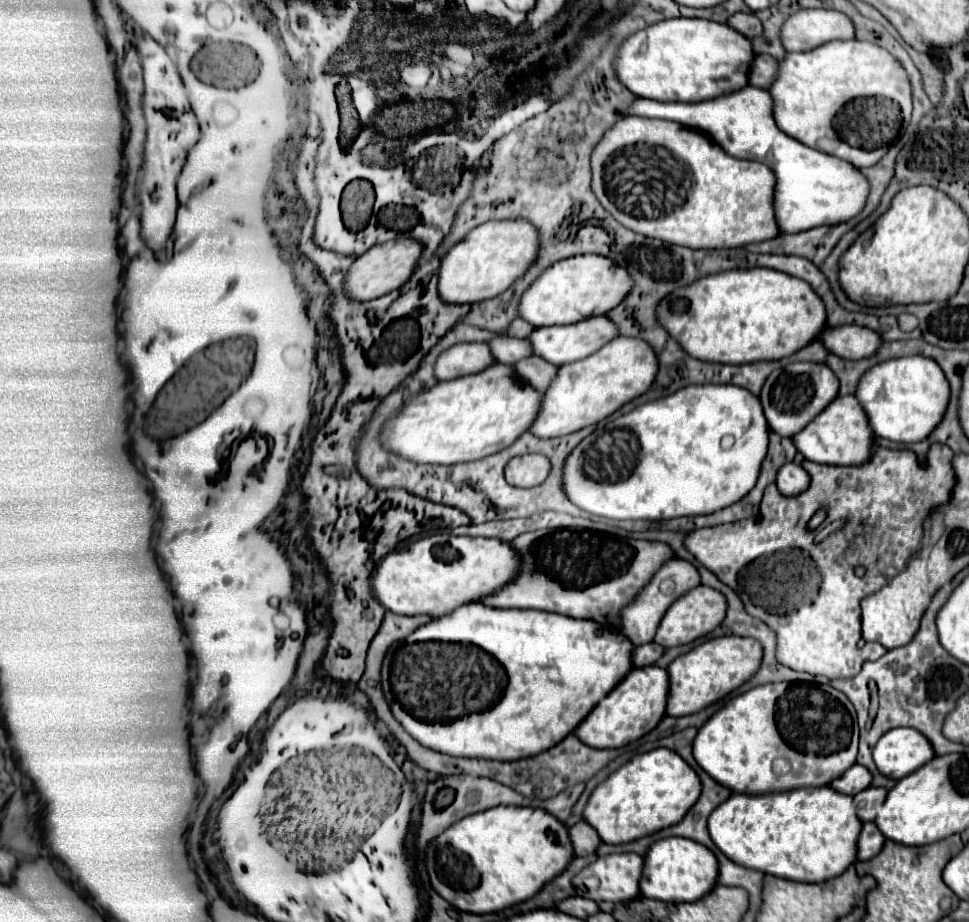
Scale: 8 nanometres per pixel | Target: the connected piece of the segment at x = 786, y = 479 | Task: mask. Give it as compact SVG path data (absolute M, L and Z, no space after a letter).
M787 463L787 465L779 467L775 483L777 483L781 493L785 493L785 495L797 495L797 493L801 493L809 485L809 475L803 473L801 465Z

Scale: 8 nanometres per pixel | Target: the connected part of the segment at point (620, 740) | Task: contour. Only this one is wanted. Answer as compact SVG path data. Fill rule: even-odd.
M655 665L649 667L633 667L619 685L603 697L593 711L577 725L573 731L579 741L587 741L587 745L597 749L617 749L635 741L649 733L665 715L665 701L667 701L667 671Z

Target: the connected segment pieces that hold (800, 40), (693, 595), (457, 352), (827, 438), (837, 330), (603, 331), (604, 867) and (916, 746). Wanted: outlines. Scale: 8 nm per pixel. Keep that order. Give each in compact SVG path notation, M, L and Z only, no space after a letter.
M799 9L781 25L785 51L809 51L835 39L853 39L855 29L847 15L831 9Z
M699 585L695 589L689 589L683 597L679 597L665 613L665 617L661 619L657 633L655 633L655 643L663 645L663 647L675 647L675 645L685 645L691 643L707 633L711 633L725 617L725 597L721 593L717 593L711 587Z
M459 343L445 349L435 361L435 379L447 381L461 375L471 375L487 369L493 361L493 355L487 343Z
M853 395L833 399L827 409L823 409L803 431L791 437L795 449L809 461L819 461L827 465L861 465L871 453L873 433L867 425L867 415L863 413L859 401Z
M839 325L839 327L825 327L817 339L825 345L827 351L843 357L843 359L863 359L873 355L881 339L867 327L859 325Z
M591 317L591 319L583 319L579 323L573 323L573 325L537 327L537 329L533 329L533 333L527 339L531 343L535 357L541 357L559 367L563 363L573 363L577 359L585 359L587 355L595 353L595 349L603 347L605 343L609 343L615 337L617 337L615 323L607 321L607 317Z
M613 853L599 857L591 865L583 867L575 877L573 877L573 887L579 897L593 899L593 901L631 901L639 897L639 877L643 869L643 857L637 853Z
M899 727L887 731L873 747L877 769L891 779L901 779L935 757L931 743L915 729Z

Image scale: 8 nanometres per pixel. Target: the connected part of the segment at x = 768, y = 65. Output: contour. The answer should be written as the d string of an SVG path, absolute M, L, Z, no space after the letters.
M755 55L753 65L751 65L751 71L749 71L749 83L753 87L767 89L773 83L773 77L777 73L777 65L779 65L779 61L775 57Z

